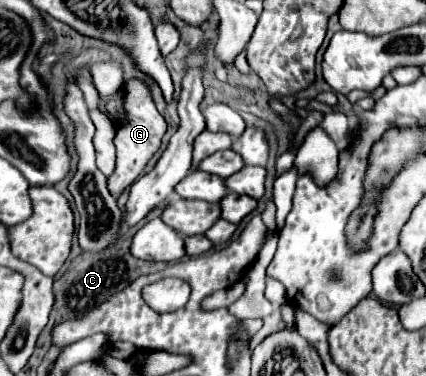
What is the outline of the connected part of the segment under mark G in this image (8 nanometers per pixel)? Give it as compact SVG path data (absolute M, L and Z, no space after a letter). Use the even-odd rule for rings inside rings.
M134 78L126 82L124 90L124 98L122 98L122 110L124 110L124 120L116 122L116 170L112 172L112 176L108 178L108 190L114 198L118 198L124 188L128 188L144 170L144 166L148 164L148 160L156 154L156 150L160 148L162 136L166 132L166 122L162 118L162 114L156 110L156 104L152 100L152 92L148 90L148 86Z

